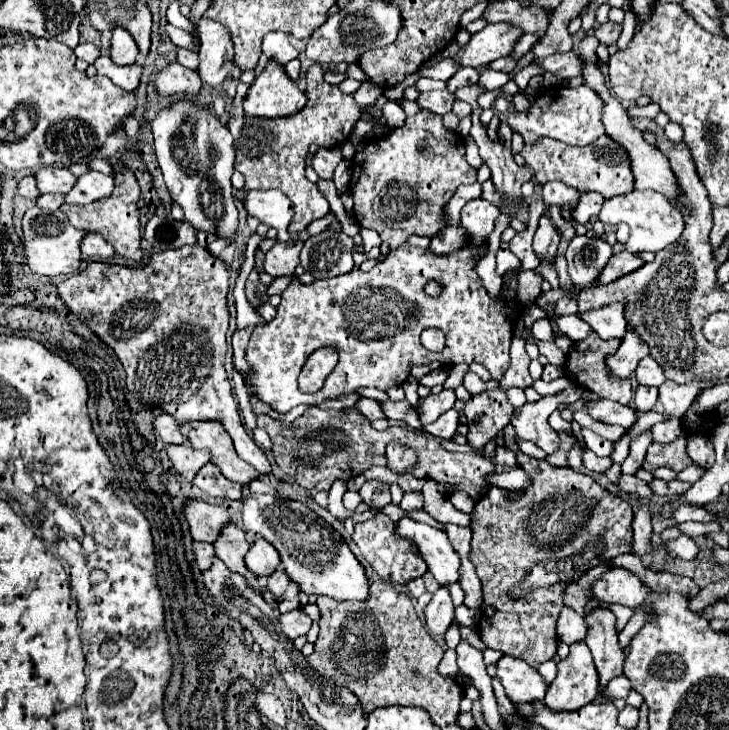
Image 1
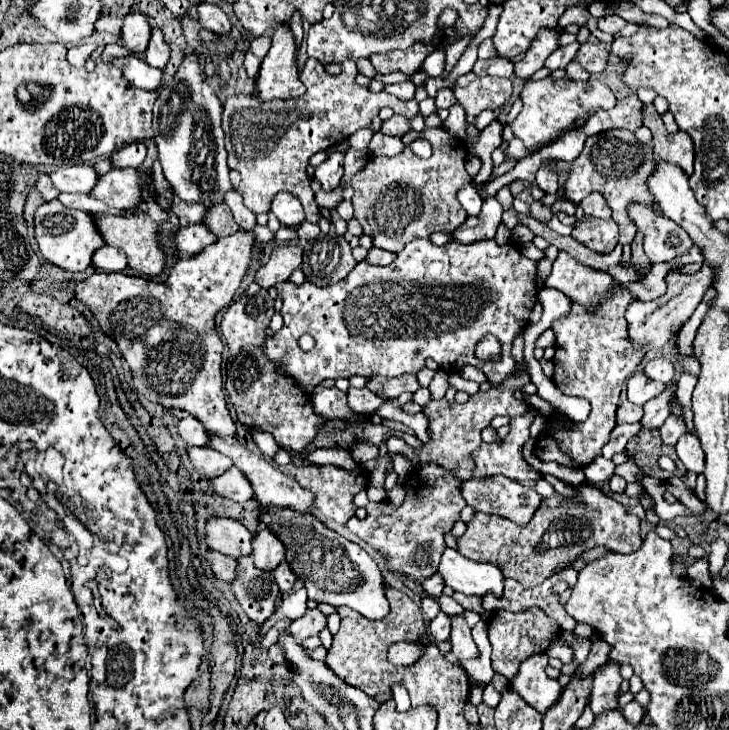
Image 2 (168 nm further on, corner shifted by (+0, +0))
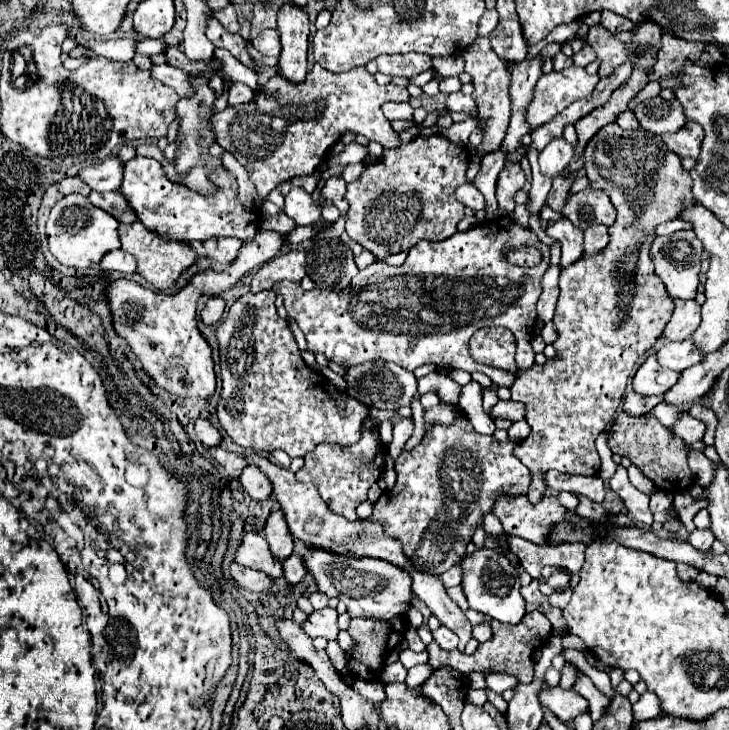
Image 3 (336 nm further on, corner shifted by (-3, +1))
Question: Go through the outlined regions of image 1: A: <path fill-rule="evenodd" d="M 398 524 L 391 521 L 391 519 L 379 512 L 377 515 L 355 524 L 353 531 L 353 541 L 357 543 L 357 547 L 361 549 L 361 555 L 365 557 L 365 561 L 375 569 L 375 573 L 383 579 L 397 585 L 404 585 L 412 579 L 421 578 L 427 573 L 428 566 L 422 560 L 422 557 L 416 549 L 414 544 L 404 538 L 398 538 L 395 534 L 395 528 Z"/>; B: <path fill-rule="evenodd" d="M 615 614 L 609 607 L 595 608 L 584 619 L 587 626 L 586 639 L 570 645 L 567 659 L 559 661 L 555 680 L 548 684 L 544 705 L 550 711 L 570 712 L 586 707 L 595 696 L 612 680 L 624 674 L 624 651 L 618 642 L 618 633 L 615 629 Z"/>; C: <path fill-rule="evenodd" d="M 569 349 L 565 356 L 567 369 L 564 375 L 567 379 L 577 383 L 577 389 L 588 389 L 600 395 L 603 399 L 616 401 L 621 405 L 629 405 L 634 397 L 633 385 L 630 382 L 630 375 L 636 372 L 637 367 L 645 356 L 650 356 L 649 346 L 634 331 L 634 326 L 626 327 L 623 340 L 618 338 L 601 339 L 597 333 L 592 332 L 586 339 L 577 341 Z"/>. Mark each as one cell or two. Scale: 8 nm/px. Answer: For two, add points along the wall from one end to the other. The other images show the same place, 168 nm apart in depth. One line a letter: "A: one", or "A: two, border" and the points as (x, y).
A: one
B: two, border (584, 642), (590, 650), (598, 685), (601, 688)
C: two, border (622, 340), (616, 351), (605, 362), (613, 375), (629, 378)

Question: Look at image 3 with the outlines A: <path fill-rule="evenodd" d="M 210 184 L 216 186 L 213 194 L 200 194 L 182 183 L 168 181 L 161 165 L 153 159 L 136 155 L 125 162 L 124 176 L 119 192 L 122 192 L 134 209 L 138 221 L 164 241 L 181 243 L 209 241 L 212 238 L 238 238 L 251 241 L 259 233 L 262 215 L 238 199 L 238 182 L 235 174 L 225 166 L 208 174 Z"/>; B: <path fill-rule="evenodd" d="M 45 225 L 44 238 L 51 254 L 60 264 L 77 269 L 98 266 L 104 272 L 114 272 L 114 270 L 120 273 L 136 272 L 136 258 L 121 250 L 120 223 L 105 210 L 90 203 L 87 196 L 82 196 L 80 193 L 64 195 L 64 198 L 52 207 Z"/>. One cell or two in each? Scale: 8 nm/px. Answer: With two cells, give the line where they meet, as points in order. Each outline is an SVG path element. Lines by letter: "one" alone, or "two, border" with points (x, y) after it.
A: one
B: two, border (120, 249), (109, 251), (98, 265)

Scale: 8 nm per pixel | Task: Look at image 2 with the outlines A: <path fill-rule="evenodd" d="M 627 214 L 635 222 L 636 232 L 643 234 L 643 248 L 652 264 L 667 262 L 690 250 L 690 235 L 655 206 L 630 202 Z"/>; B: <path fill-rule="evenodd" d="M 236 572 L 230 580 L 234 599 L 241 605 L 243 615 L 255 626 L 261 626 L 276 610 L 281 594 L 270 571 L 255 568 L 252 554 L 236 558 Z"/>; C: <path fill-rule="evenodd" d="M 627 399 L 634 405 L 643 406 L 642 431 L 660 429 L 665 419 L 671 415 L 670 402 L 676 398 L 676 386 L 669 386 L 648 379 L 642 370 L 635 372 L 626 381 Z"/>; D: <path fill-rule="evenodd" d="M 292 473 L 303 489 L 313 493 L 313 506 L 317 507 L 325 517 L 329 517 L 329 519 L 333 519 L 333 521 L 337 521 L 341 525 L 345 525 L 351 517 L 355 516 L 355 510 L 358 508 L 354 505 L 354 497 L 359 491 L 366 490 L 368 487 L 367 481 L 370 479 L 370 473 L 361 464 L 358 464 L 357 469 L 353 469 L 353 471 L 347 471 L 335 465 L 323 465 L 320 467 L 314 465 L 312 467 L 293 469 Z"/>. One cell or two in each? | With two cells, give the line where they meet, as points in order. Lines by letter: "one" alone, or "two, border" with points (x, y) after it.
A: one
B: one
C: two, border (667, 385), (662, 391), (641, 405)
D: one

